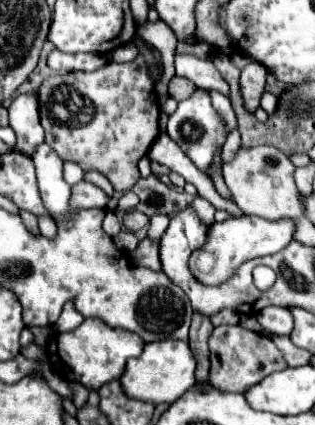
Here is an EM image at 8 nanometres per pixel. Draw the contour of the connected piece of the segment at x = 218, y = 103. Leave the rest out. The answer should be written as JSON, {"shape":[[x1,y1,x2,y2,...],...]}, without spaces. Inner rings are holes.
{"shape":[[208,90,208,94,210,94,212,104,214,104,214,108,218,110,218,114,222,114,222,116,228,120,226,126,230,126,230,130,234,130,234,128,236,128,236,114,234,114,234,110,232,110,232,106,230,106,230,100,228,100,224,94,216,92,216,90]]}

